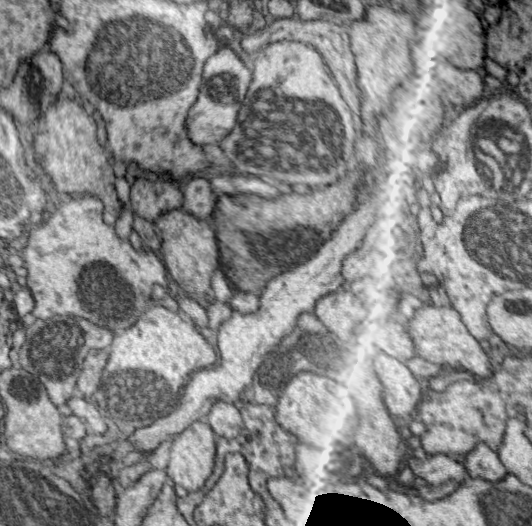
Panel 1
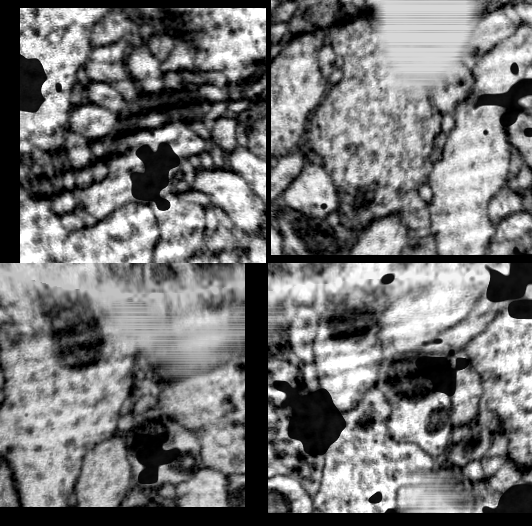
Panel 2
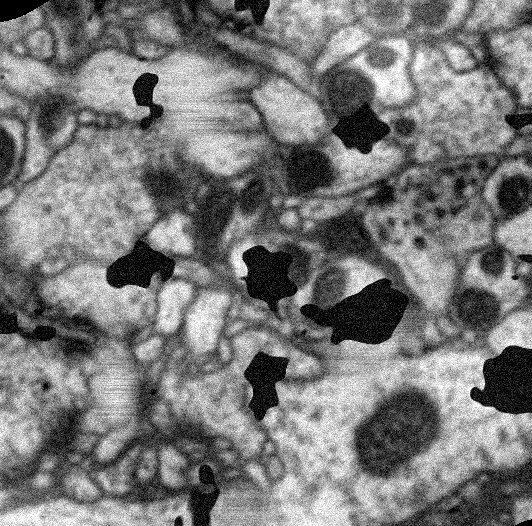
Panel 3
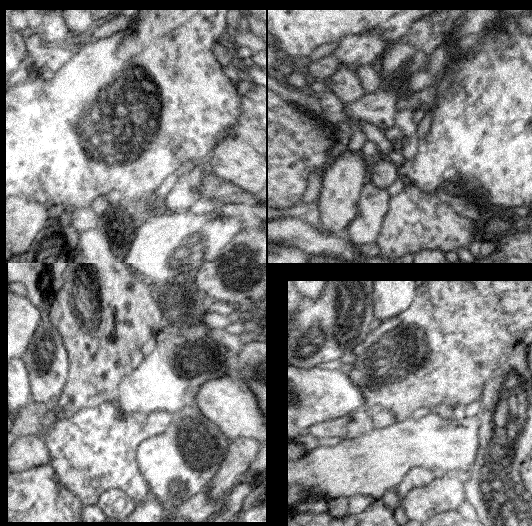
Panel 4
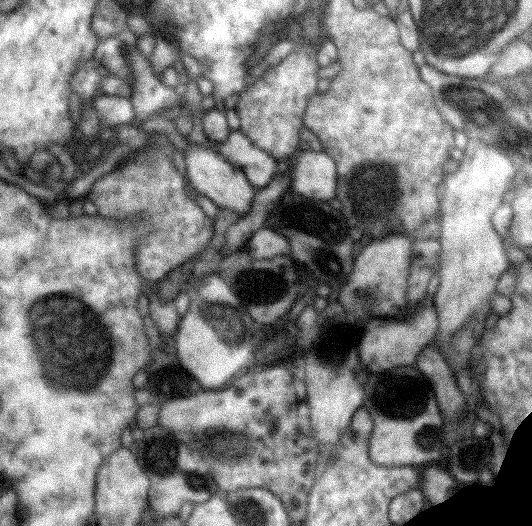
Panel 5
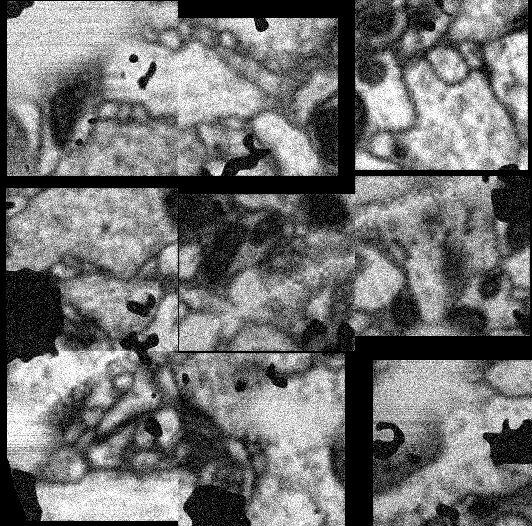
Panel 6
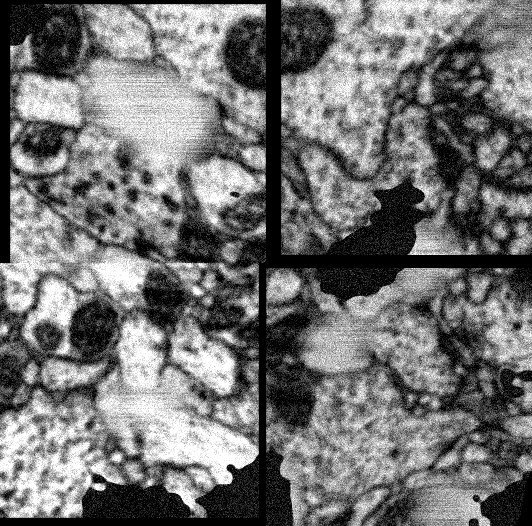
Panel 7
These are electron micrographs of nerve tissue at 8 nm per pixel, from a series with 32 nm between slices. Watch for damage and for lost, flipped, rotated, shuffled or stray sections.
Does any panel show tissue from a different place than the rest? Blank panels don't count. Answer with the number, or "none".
1

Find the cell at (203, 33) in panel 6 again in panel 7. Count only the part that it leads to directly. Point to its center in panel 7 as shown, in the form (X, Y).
(134, 470)

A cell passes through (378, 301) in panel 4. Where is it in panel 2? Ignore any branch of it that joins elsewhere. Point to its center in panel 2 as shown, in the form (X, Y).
(314, 197)

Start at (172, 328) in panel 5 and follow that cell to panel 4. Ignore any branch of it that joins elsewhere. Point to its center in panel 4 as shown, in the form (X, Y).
(185, 192)

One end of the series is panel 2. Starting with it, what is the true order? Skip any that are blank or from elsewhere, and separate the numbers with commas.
2, 3, 7, 6, 5, 4

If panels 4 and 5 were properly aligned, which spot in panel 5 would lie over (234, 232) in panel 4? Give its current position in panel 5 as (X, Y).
(218, 280)

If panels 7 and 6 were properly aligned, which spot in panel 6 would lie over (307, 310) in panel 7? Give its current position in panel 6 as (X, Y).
(212, 279)

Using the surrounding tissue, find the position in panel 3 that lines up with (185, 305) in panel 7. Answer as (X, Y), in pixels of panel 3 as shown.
(289, 182)

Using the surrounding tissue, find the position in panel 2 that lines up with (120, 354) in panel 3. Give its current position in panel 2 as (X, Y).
(232, 107)

